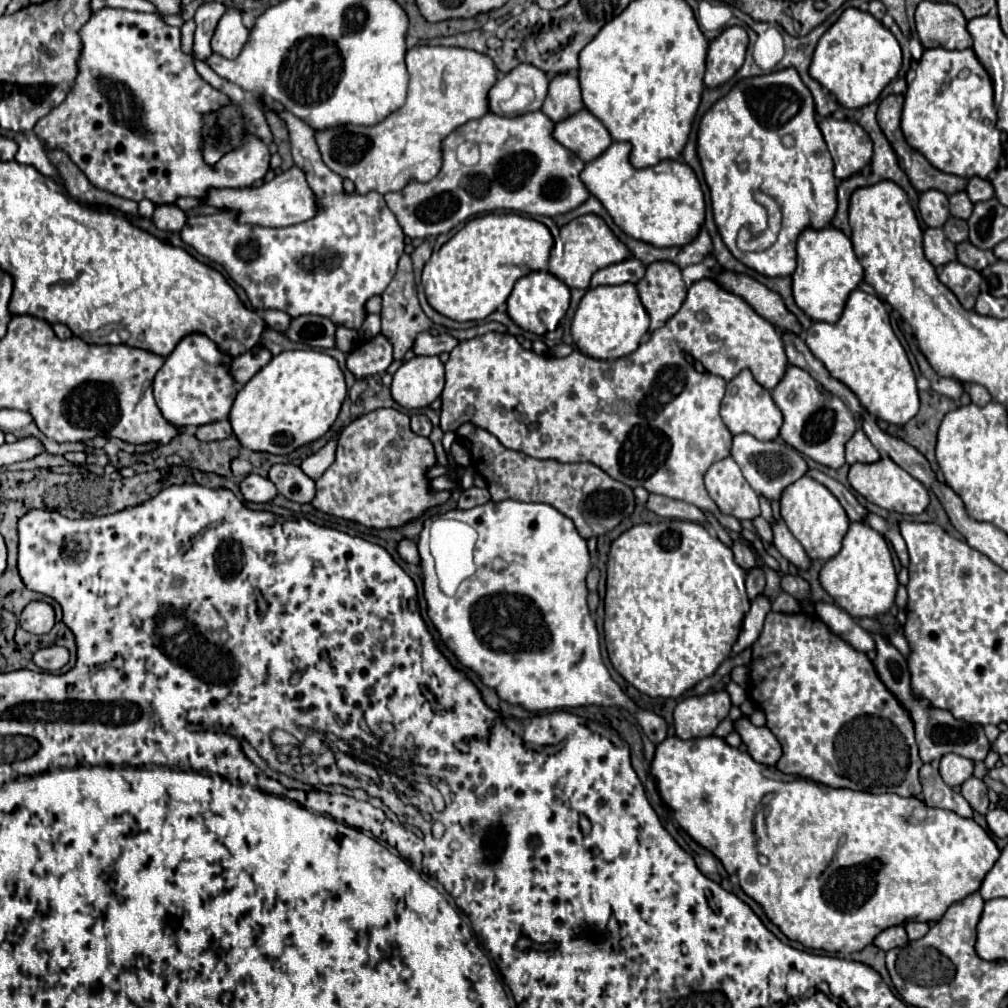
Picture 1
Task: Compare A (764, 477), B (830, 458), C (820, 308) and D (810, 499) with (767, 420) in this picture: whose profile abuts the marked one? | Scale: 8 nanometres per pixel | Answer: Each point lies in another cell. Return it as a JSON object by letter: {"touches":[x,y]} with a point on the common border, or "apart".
{"A":{"touches":[756,437]},"B":{"touches":[780,411]},"C":"apart","D":"apart"}

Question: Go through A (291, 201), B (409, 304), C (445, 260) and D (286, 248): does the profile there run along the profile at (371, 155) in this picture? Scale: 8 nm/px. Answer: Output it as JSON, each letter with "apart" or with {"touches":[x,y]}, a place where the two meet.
{"A":"apart","B":"apart","C":"apart","D":{"touches":[324,161]}}

